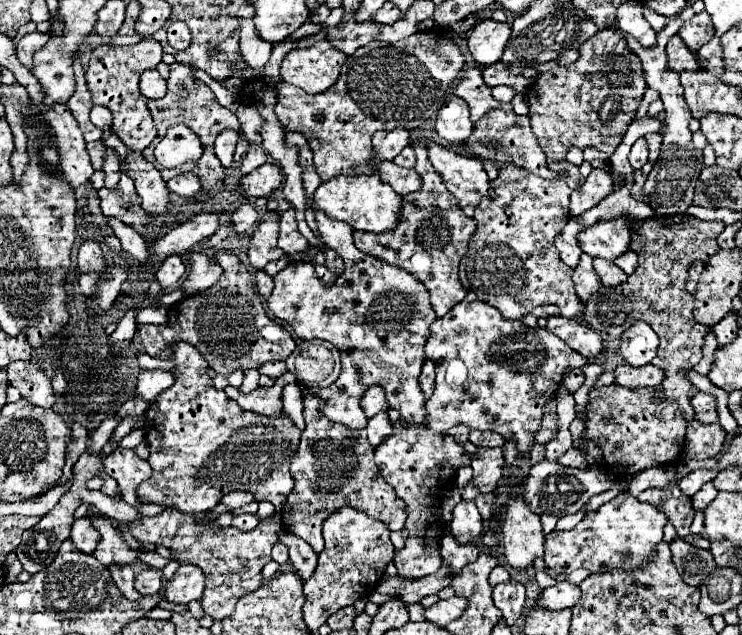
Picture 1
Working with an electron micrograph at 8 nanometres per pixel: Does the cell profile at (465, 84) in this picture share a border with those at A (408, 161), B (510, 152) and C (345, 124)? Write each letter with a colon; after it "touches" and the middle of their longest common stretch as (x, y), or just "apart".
A: apart
B: touches (491, 109)
C: touches (456, 81)

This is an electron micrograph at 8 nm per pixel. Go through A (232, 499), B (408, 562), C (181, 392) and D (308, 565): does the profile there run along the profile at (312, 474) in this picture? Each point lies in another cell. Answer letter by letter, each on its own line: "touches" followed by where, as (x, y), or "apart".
A: apart
B: touches (392, 487)
C: touches (290, 471)
D: touches (302, 539)

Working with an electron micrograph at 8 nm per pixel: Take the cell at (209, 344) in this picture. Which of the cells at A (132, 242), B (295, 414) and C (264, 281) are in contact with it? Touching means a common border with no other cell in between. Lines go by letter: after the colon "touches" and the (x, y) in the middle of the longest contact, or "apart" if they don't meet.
A: apart
B: apart
C: touches (257, 289)

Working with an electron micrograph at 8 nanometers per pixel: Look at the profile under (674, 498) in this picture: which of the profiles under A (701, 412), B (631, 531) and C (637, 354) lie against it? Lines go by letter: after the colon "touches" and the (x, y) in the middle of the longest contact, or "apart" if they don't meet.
A: apart
B: touches (654, 507)
C: apart

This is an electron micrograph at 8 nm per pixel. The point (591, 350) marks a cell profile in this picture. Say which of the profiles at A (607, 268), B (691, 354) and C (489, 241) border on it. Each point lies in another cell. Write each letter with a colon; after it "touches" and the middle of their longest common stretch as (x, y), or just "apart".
A: apart
B: touches (593, 329)
C: touches (566, 317)

